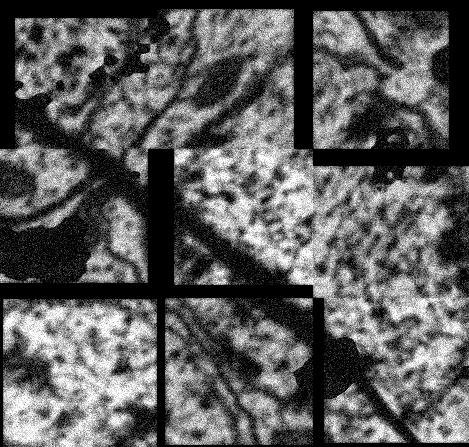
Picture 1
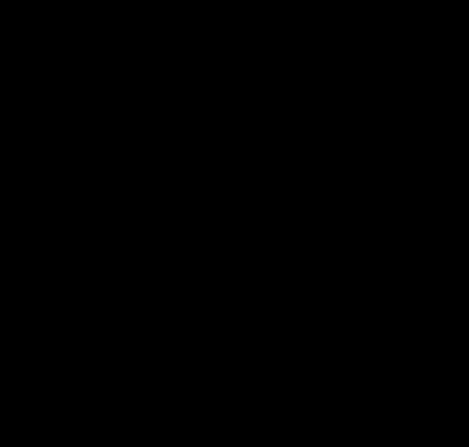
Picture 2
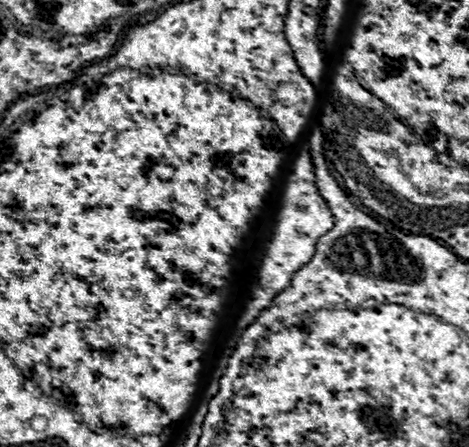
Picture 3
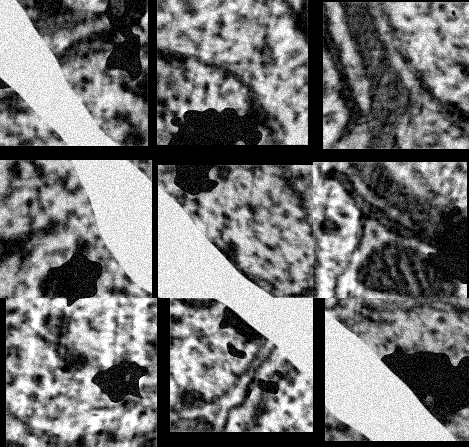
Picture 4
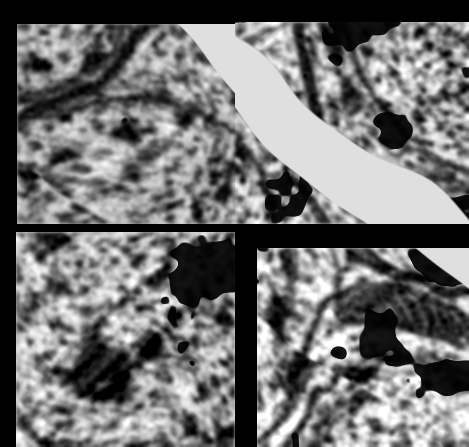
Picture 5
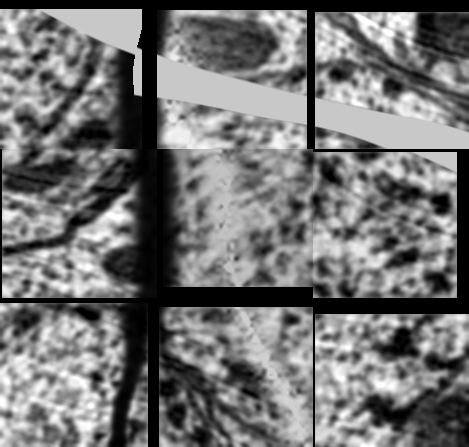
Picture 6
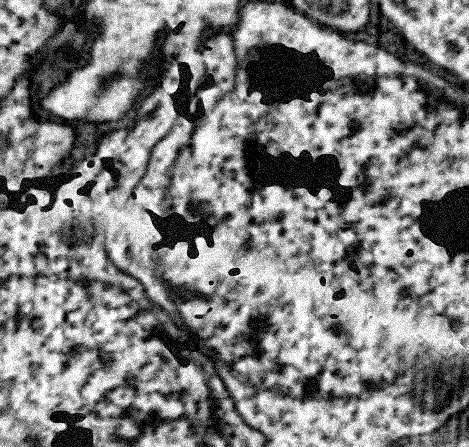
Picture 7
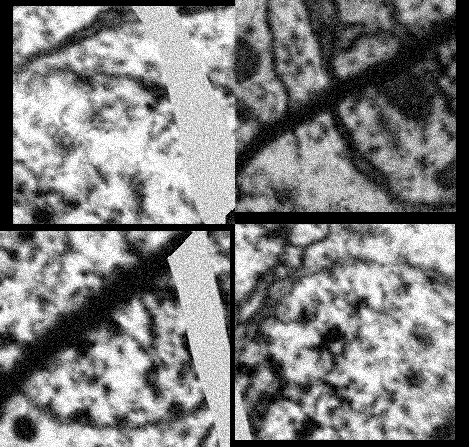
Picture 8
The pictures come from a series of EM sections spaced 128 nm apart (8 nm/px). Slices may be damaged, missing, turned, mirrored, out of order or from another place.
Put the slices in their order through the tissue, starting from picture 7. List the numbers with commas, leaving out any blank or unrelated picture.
7, 6, 8, 1, 3, 4, 5

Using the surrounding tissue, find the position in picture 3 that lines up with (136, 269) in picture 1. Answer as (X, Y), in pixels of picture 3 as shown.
(274, 282)

